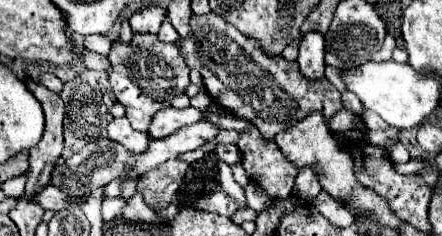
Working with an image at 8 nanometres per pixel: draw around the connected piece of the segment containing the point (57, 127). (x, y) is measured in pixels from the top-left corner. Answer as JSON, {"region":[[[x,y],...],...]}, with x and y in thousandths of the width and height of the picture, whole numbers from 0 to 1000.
{"region":[[[52,331],[61,373],[75,407],[93,432],[102,475],[102,559],[88,610],[66,636],[66,729],[61,729],[61,788],[57,822],[79,822],[97,788],[111,780],[120,686],[138,661],[143,636],[143,424],[133,398],[111,390],[97,356]]]}

